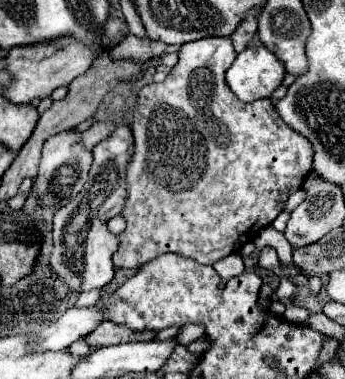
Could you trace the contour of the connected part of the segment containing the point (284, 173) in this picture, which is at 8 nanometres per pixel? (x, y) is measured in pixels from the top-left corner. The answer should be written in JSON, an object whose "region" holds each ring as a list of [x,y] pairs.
{"region":[[[207,37],[207,39],[197,39],[197,41],[191,41],[191,43],[183,43],[181,49],[179,49],[179,63],[171,69],[167,81],[149,83],[139,91],[137,107],[135,107],[133,123],[131,123],[131,131],[133,131],[133,139],[135,139],[135,151],[133,151],[133,157],[127,165],[127,199],[125,199],[125,207],[121,211],[127,227],[125,227],[123,233],[119,233],[119,247],[113,255],[113,263],[117,267],[137,269],[139,265],[155,259],[161,253],[179,253],[179,255],[191,257],[191,259],[195,259],[203,265],[213,265],[215,261],[223,259],[225,255],[237,253],[243,243],[253,241],[259,235],[261,229],[271,225],[273,219],[283,211],[285,199],[293,191],[297,191],[303,185],[305,177],[311,173],[311,169],[313,169],[313,165],[311,165],[311,159],[313,159],[311,143],[279,119],[273,103],[269,99],[261,99],[261,101],[257,99],[253,103],[243,103],[229,91],[229,87],[225,83],[225,71],[227,71],[227,67],[231,67],[235,55],[237,53],[233,49],[231,37]]]}

